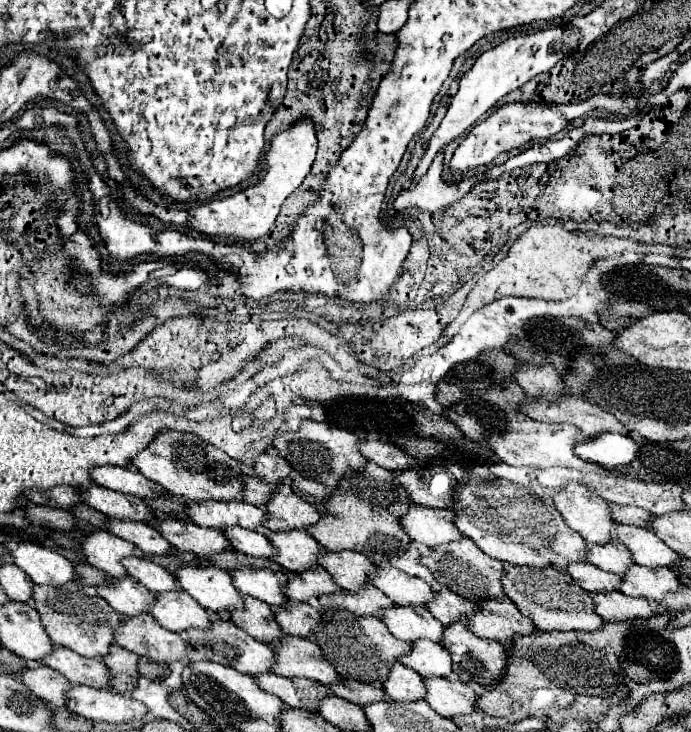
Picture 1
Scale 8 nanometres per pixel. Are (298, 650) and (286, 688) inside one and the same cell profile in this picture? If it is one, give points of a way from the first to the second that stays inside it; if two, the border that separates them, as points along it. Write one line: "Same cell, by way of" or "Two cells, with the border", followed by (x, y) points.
Two cells, with the border (273, 672), (288, 679), (311, 679), (312, 681), (329, 686)

